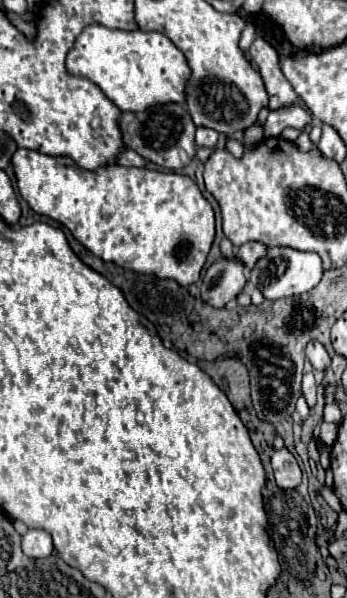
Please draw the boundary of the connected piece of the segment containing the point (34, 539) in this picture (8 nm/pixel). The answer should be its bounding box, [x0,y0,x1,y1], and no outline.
[23,529,53,559]

